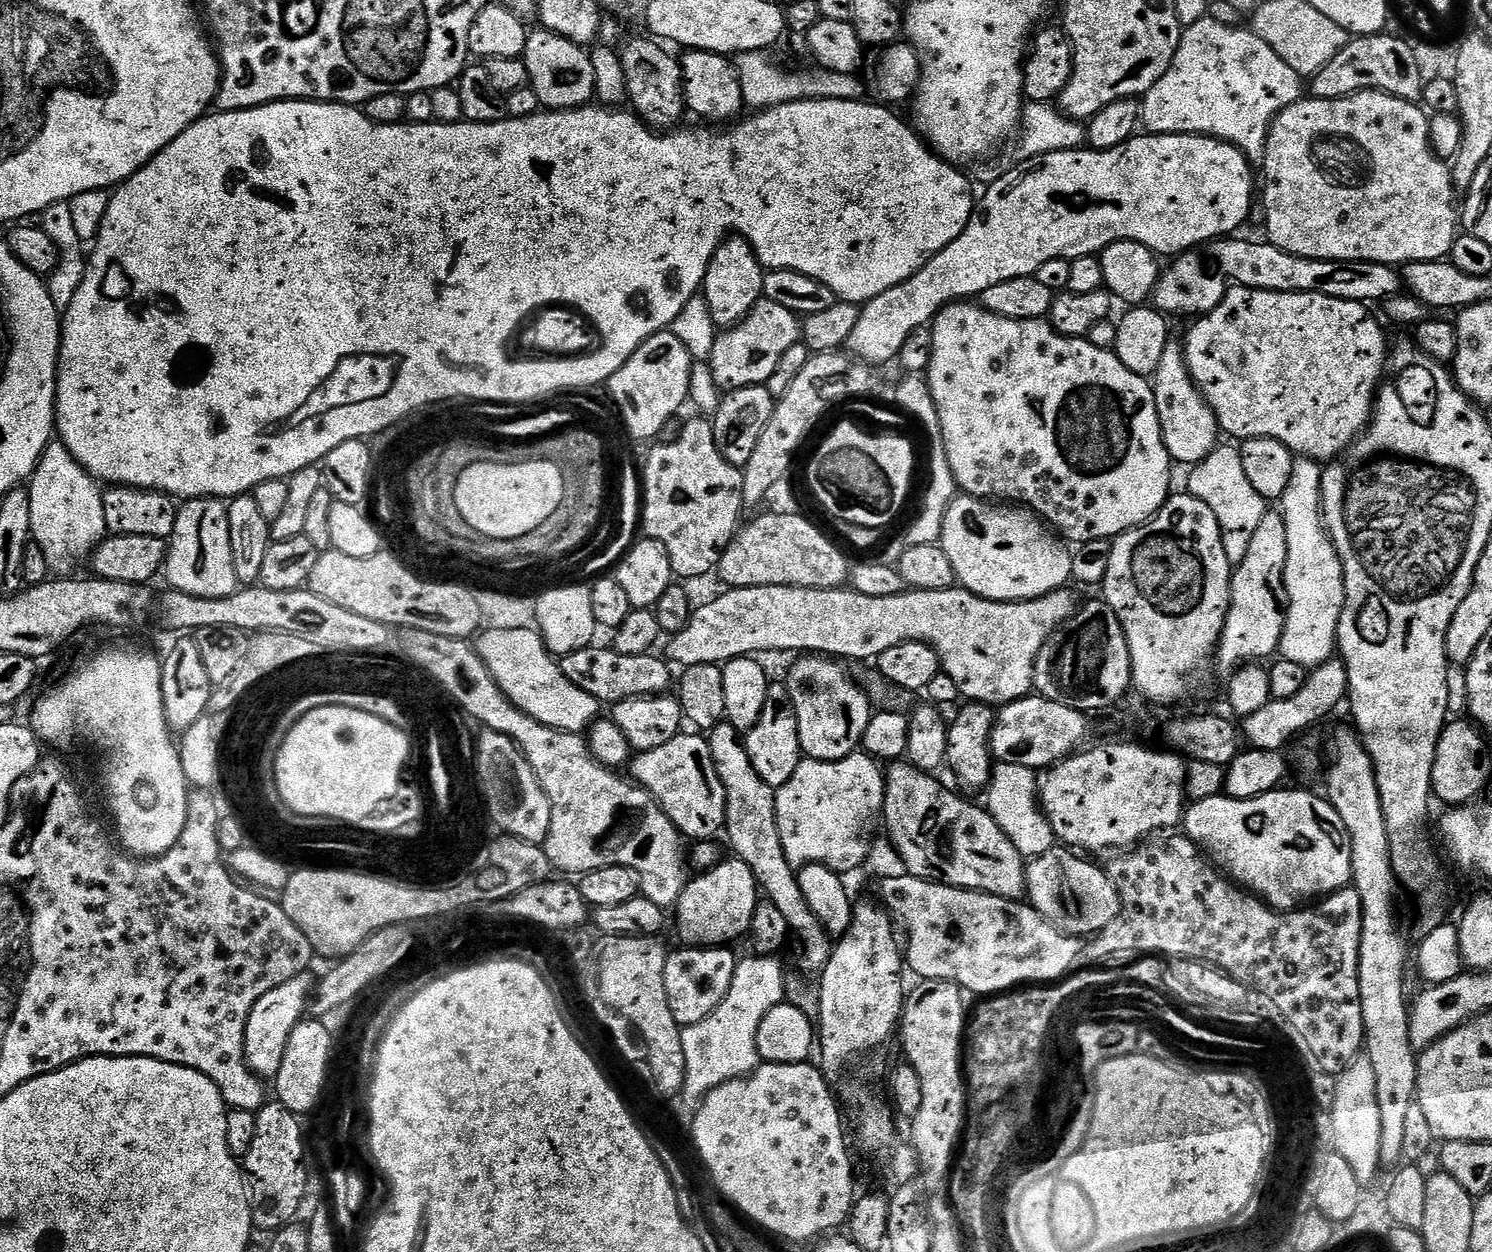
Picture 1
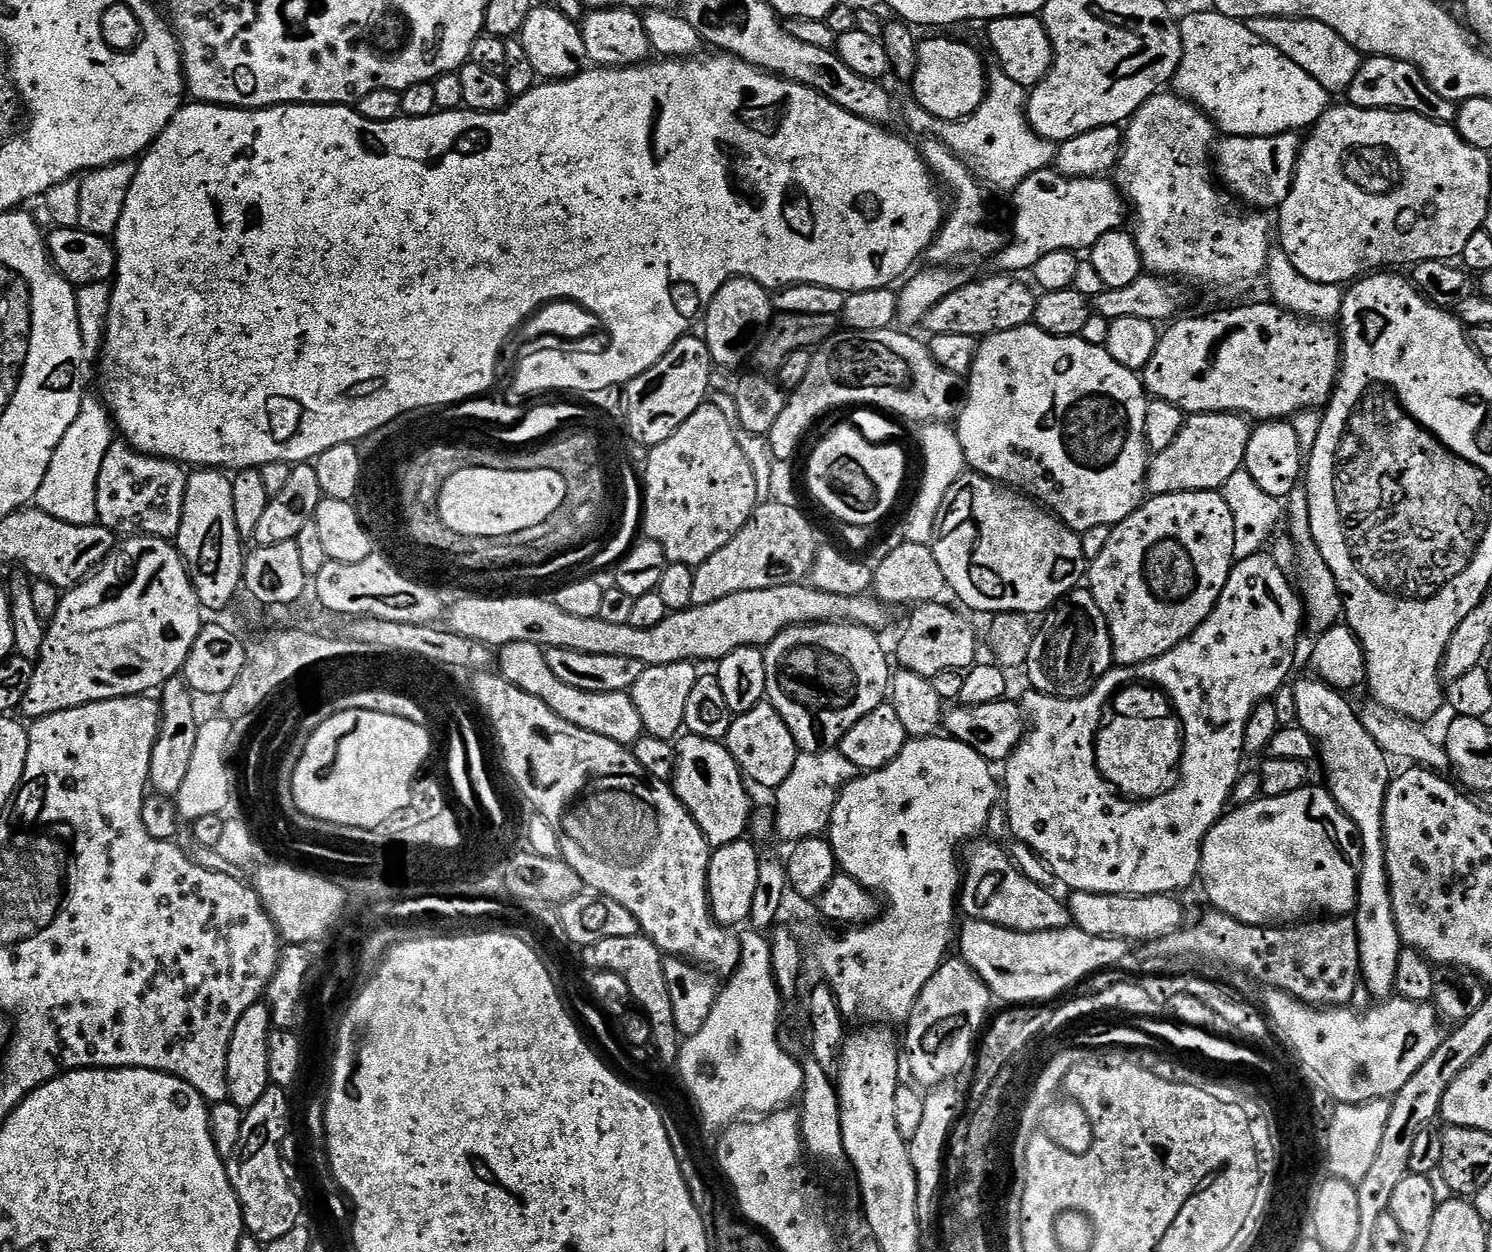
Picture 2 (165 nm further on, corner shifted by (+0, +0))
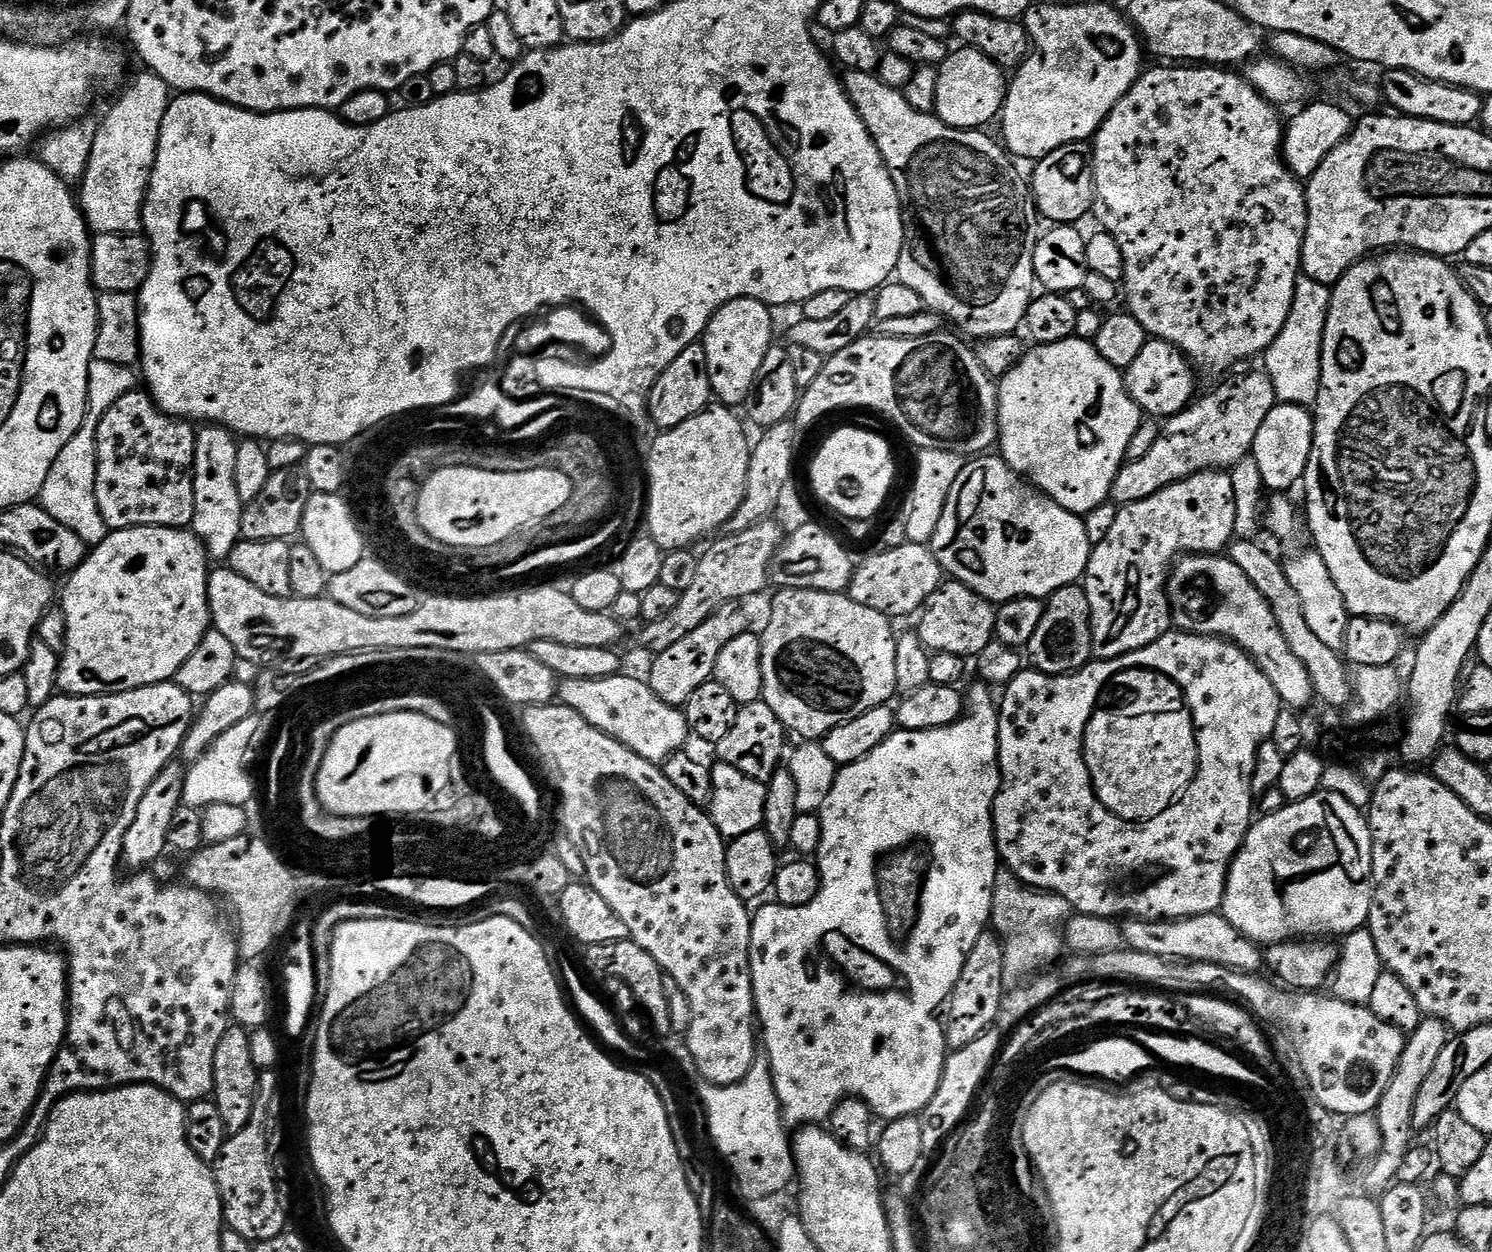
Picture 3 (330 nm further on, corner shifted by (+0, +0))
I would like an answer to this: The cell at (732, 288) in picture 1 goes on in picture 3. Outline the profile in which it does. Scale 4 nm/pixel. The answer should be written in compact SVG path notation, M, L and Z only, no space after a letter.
M734 298L723 304L710 318L702 337L706 350L706 370L710 378L713 397L725 406L740 406L747 400L750 390L756 381L758 370L762 370L762 358L774 346L772 340L772 312L769 305L758 302L754 298Z

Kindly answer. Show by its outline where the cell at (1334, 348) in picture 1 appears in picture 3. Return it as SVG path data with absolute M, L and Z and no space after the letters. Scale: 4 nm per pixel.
M1148 339L1146 346L1142 346L1142 354L1138 354L1138 358L1134 358L1134 362L1123 369L1122 375L1130 398L1138 405L1141 413L1152 418L1178 415L1182 409L1193 403L1197 395L1198 376L1188 357L1165 340Z

